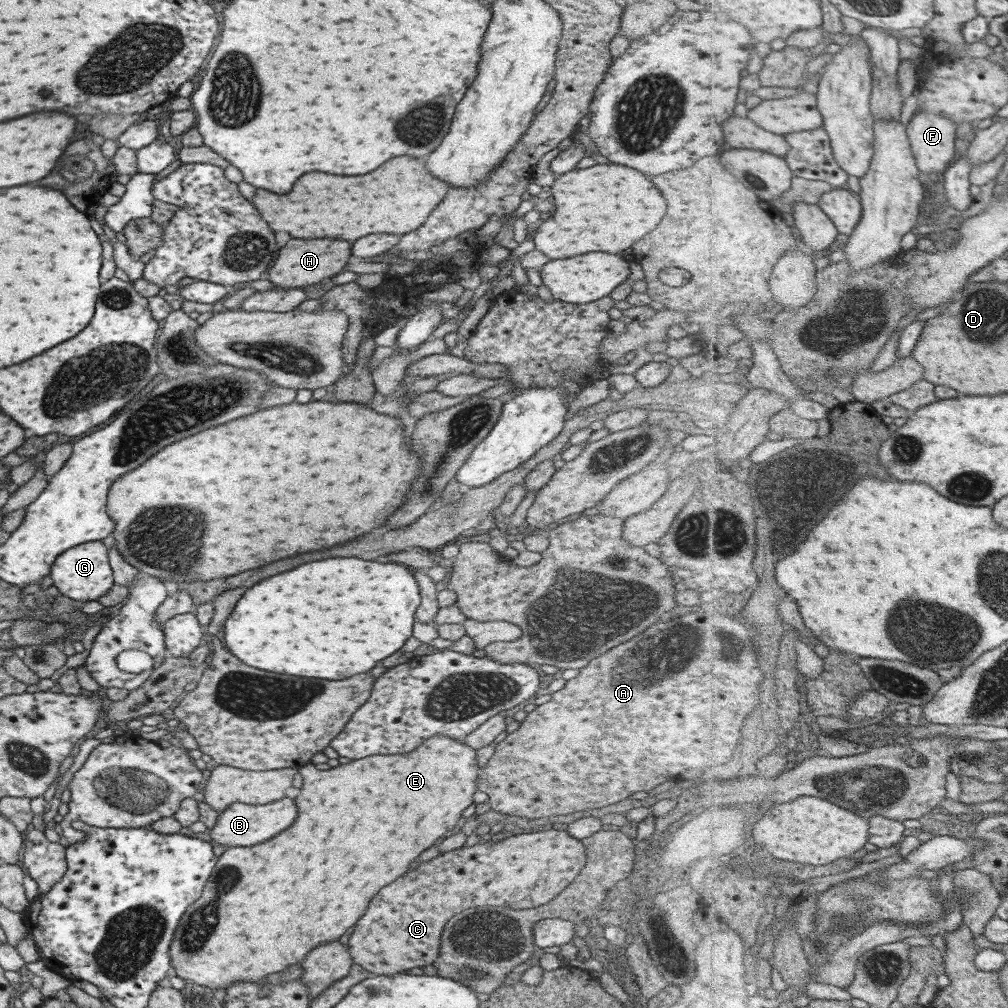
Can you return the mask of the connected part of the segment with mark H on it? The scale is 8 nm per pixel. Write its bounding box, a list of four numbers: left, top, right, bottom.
[264,238,349,289]

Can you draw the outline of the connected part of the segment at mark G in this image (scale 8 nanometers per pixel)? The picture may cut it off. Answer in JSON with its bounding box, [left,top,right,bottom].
[48,540,113,602]

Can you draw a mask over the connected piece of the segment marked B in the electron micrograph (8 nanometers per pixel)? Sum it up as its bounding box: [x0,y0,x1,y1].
[209,797,298,847]

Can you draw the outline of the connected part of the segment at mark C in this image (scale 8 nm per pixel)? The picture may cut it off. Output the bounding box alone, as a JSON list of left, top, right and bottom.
[347,829,583,976]

